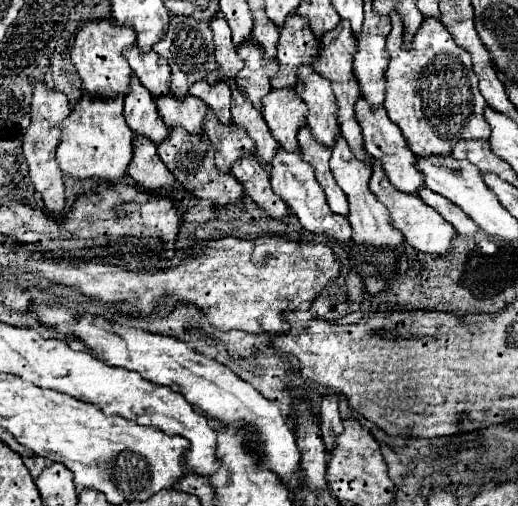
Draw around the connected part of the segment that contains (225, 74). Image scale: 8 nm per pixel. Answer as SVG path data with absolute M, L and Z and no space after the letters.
M214 16L214 20L210 20L210 28L214 32L214 54L218 62L218 72L224 80L228 80L230 76L236 76L236 72L242 70L242 60L236 54L226 20L222 16Z

